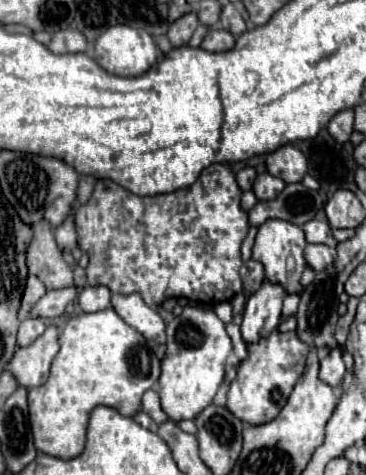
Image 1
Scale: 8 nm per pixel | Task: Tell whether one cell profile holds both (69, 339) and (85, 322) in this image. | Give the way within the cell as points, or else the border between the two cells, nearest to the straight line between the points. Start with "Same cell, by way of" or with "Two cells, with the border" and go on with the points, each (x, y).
Same cell, by way of (75, 336)

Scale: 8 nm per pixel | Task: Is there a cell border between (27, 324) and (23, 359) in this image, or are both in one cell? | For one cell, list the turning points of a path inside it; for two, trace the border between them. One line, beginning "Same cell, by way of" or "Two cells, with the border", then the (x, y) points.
Two cells, with the border (17, 346), (27, 347), (28, 345), (31, 345), (34, 341), (36, 341), (36, 339), (39, 339), (41, 336), (43, 336), (48, 324)

